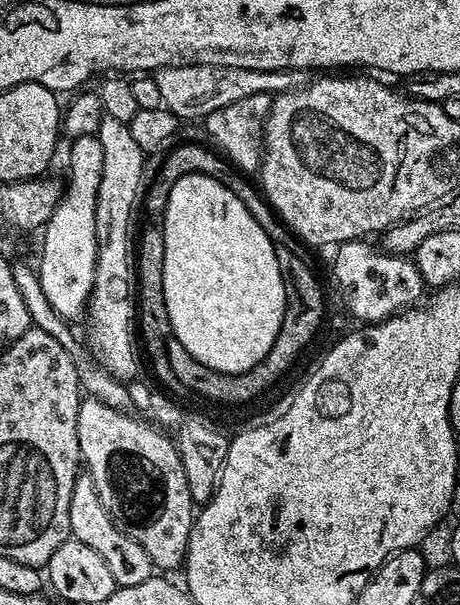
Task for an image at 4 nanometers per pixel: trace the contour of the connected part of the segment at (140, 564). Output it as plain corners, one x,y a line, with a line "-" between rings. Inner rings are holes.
86,472
80,473
75,479
75,487
69,500
69,524
70,537
76,542
93,548
93,552
97,552
97,556
101,556
101,560
109,564
109,572
113,572
116,587
141,584
152,578
153,567
149,560
149,552
145,552
145,548
141,548
137,540
125,536
125,532
121,532
121,528
113,524
109,512
105,512
101,504
91,475

